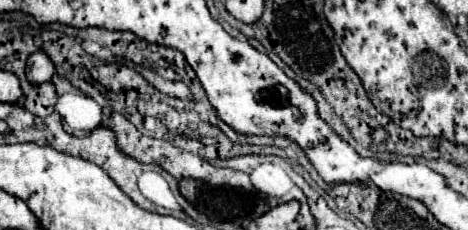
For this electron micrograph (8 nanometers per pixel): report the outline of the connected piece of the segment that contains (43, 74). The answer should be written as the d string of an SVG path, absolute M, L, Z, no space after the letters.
M38 50L38 52L34 52L30 58L28 58L28 62L26 62L26 78L30 80L30 84L34 84L34 86L40 86L40 84L44 84L44 82L50 82L52 80L52 76L54 76L54 64L50 62L50 58L42 52L42 50Z

